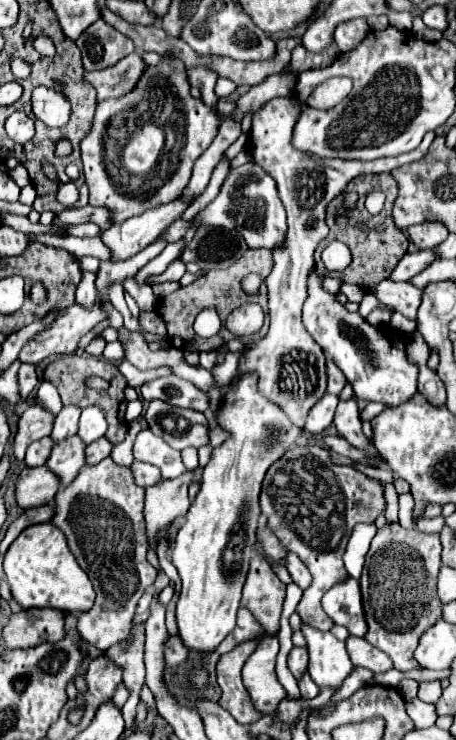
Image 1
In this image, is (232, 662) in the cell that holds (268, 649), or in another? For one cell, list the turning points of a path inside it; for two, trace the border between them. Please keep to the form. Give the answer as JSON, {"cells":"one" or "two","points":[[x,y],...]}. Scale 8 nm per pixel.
{"cells":"two","points":[[257,640],[256,650],[249,654],[241,672],[244,687],[249,695],[249,702],[257,712]]}

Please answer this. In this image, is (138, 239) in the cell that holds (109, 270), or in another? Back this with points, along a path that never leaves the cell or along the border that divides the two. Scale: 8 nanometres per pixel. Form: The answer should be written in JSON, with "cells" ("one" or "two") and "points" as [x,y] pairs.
{"cells":"two","points":[[112,260],[125,261],[126,259],[131,259],[148,247],[148,245],[157,241],[157,238],[162,237]]}

